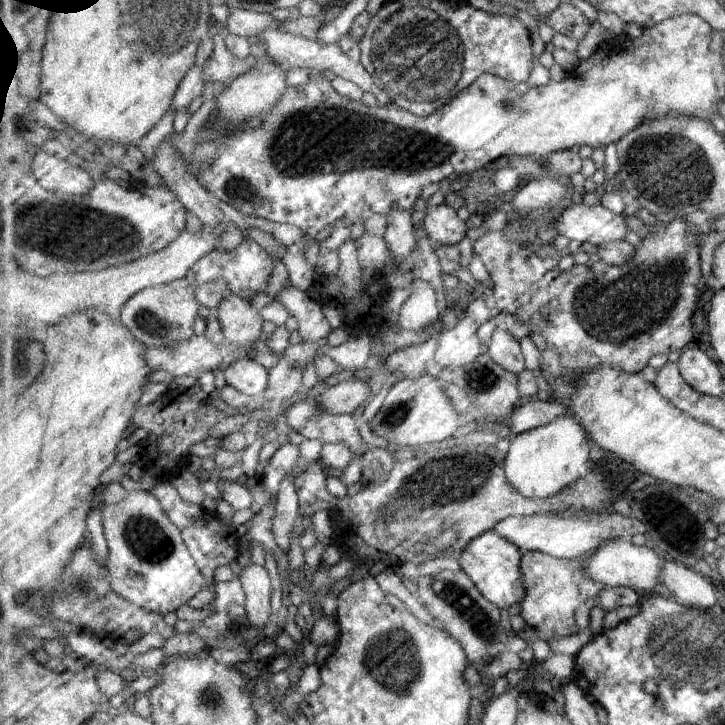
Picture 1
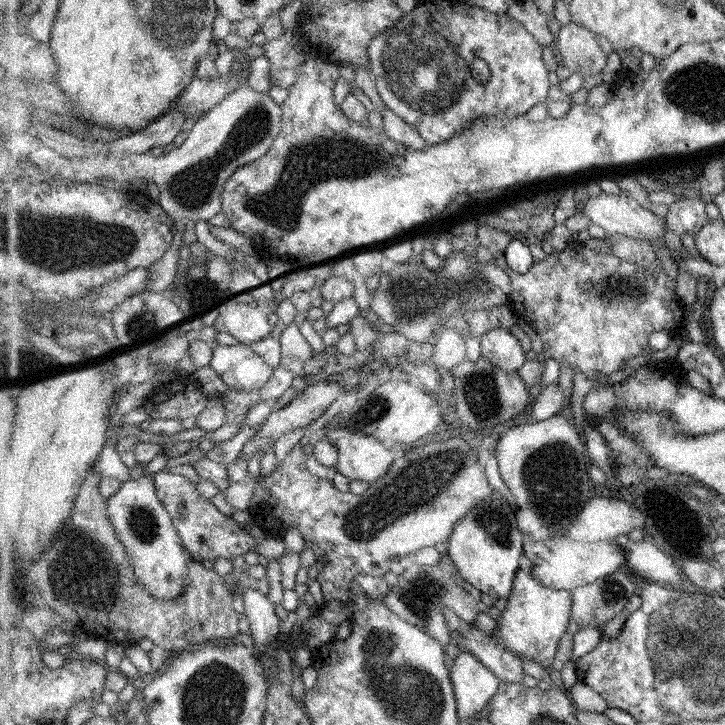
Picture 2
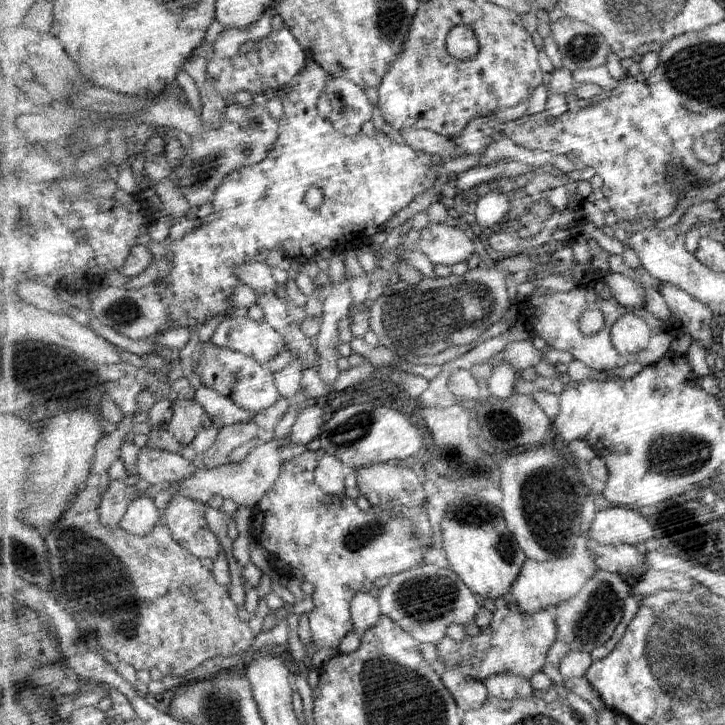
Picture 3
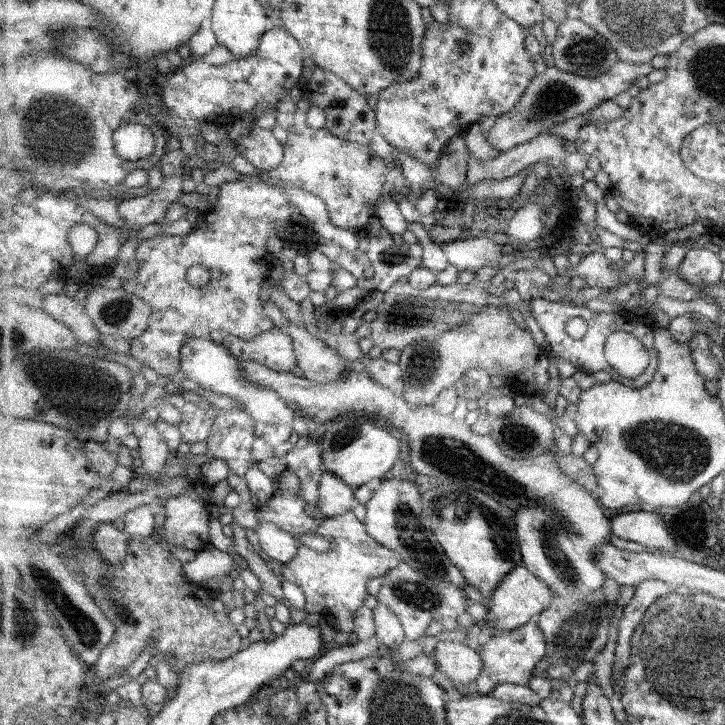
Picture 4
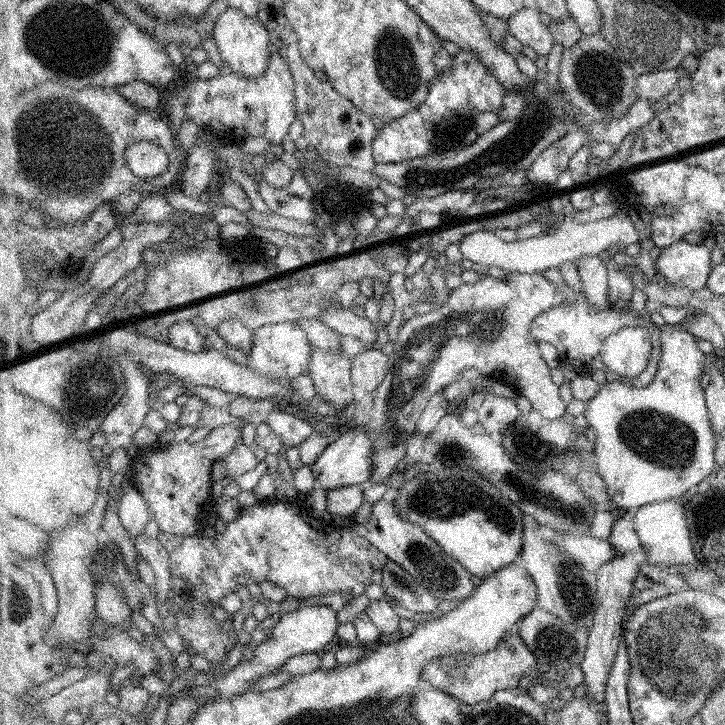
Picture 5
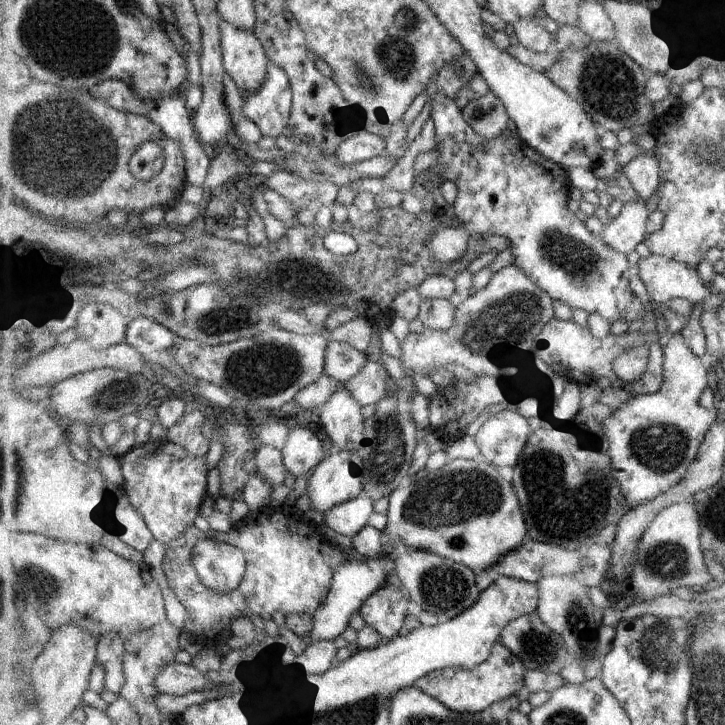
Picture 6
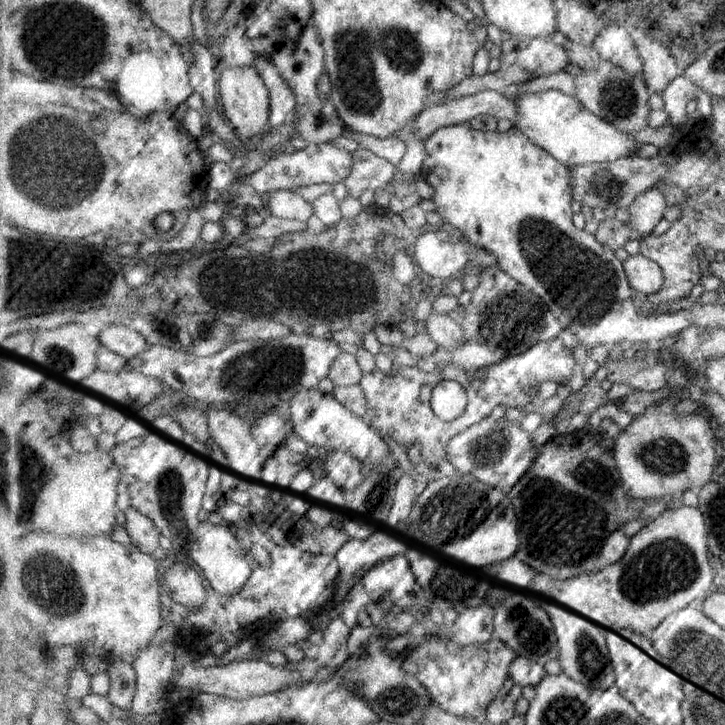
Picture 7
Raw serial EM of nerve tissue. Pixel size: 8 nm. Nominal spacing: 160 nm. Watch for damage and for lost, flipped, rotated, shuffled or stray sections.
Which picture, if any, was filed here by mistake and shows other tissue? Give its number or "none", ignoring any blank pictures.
none

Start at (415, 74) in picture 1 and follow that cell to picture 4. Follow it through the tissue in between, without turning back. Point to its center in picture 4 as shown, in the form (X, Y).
(479, 65)

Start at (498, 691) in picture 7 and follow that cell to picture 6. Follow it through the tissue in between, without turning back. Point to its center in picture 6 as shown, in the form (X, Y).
(467, 691)

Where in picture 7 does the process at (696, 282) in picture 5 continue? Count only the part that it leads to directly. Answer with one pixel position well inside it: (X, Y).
(646, 276)

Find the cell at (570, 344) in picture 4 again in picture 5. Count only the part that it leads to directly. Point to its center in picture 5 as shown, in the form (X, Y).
(578, 330)

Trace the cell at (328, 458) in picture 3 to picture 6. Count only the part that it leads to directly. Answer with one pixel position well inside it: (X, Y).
(348, 519)

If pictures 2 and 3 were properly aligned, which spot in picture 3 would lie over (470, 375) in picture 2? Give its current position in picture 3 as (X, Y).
(474, 388)

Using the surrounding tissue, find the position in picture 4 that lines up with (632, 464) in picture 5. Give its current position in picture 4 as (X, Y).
(634, 470)

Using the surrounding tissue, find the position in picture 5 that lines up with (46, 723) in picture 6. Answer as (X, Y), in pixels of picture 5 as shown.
(44, 717)

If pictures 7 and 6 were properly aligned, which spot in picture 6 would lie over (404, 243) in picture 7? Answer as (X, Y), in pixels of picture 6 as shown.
(406, 238)

